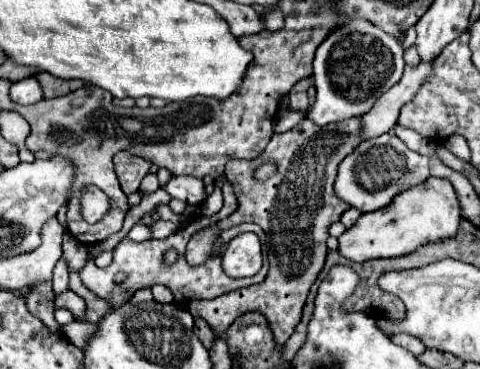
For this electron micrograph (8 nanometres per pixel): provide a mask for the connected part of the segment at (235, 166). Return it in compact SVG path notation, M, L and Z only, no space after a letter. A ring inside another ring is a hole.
M303 119L293 129L281 135L273 135L269 145L257 159L253 161L231 159L225 165L225 179L233 185L239 205L235 213L219 221L217 227L209 227L197 233L197 237L189 241L187 263L199 265L207 261L215 235L221 229L227 229L227 225L239 225L251 221L257 223L267 235L271 267L263 283L243 287L215 299L191 301L187 305L191 315L195 317L199 315L201 319L205 319L213 331L225 333L227 327L233 323L233 319L237 319L239 315L247 311L259 311L267 317L275 343L279 347L285 345L285 341L291 337L301 319L301 309L307 301L309 289L317 281L325 265L327 259L325 241L329 237L329 227L331 223L339 221L339 217L349 209L349 205L335 195L333 183L337 177L339 163L361 143L359 121L361 119L347 119L331 127L327 125L317 129L315 123ZM267 161L273 161L277 165L277 171L267 181L257 181L253 177L255 169Z

